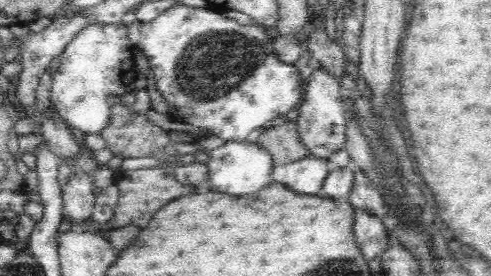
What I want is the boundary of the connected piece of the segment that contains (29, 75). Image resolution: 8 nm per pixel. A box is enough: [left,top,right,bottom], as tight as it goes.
[16,16,91,115]

